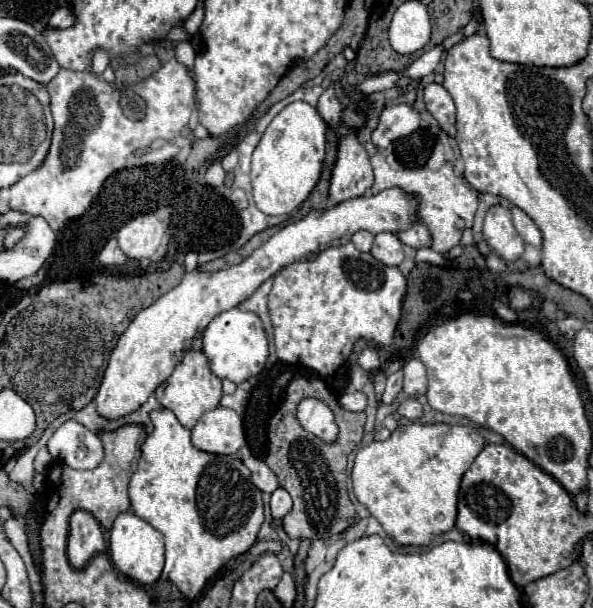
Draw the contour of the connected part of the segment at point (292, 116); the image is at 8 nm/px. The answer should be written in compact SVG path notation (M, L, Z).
M308 102L288 104L266 128L260 144L252 154L252 196L256 206L270 216L290 214L316 186L326 146L326 122Z

